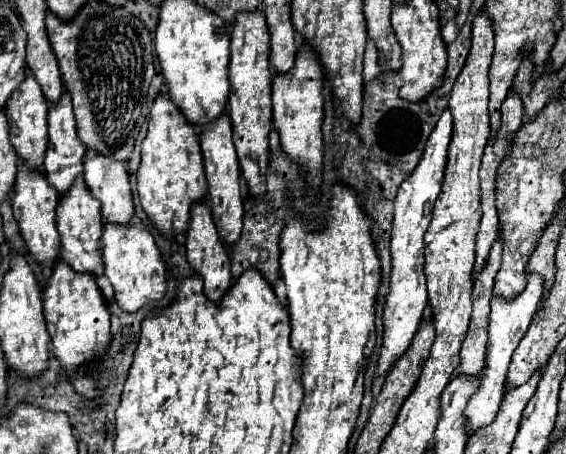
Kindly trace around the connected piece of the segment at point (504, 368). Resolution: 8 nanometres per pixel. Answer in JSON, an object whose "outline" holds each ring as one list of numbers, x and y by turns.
{"outline":[[528,274,526,278,526,288,516,294,514,298,504,298,494,294,492,296,492,314,490,314,490,328,488,328,488,348,486,348,486,370,484,370,484,380,480,384,480,390,472,396,472,400,468,402,464,414,468,418,468,432,486,426,494,420,502,394,504,394,504,386,506,386,506,374,508,374,508,364,512,358,512,352,516,350,520,338,524,336,534,312,538,310,538,304,542,300,544,294,544,286,542,286,542,278,540,274]]}

